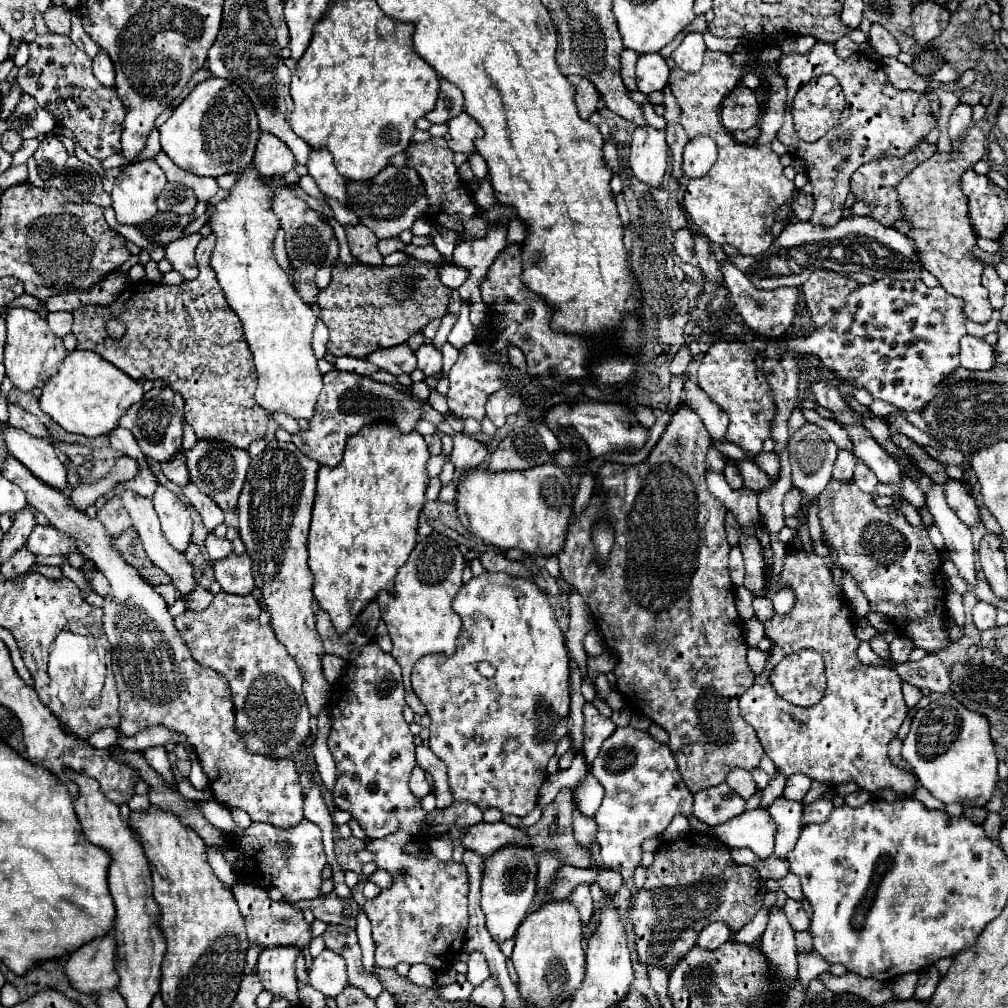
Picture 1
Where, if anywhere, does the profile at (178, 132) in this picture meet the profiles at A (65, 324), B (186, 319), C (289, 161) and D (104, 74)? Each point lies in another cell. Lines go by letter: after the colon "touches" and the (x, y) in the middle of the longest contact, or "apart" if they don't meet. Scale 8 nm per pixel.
A: apart
B: apart
C: touches (255, 146)
D: apart

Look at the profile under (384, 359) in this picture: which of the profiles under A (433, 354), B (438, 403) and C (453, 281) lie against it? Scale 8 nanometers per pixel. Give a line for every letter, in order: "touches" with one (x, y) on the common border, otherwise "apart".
A: touches (416, 358)
B: apart
C: apart

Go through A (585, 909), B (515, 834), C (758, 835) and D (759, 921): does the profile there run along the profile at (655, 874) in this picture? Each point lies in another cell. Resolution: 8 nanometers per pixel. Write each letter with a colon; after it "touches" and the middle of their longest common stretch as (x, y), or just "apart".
A: apart
B: apart
C: touches (719, 840)
D: touches (749, 921)

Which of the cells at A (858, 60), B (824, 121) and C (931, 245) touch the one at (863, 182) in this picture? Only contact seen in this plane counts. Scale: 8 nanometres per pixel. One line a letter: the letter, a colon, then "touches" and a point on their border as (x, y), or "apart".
A: touches (880, 158)
B: apart
C: touches (904, 177)

